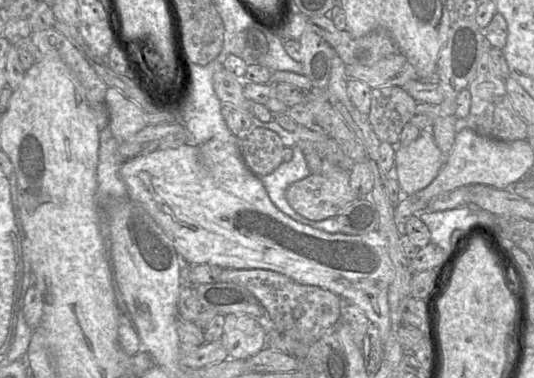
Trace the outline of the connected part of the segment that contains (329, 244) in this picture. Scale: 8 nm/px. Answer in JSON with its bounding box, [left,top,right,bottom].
[120,140,394,343]

